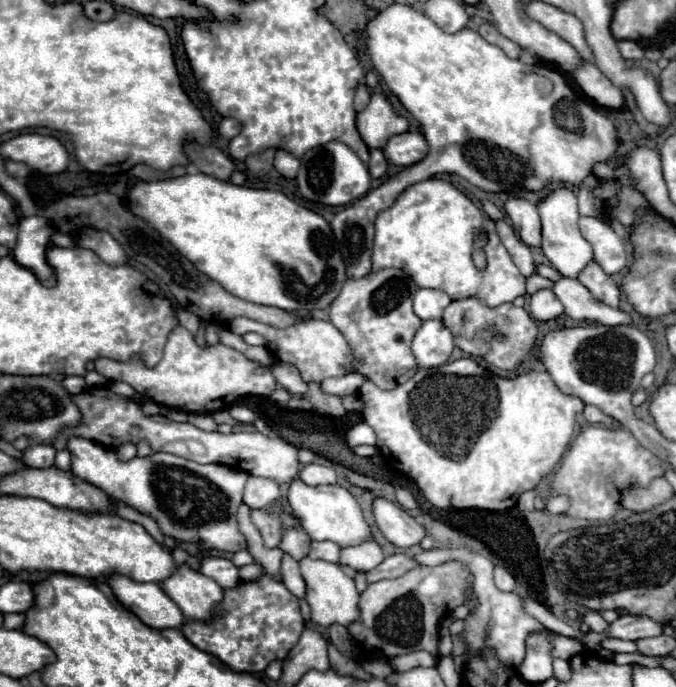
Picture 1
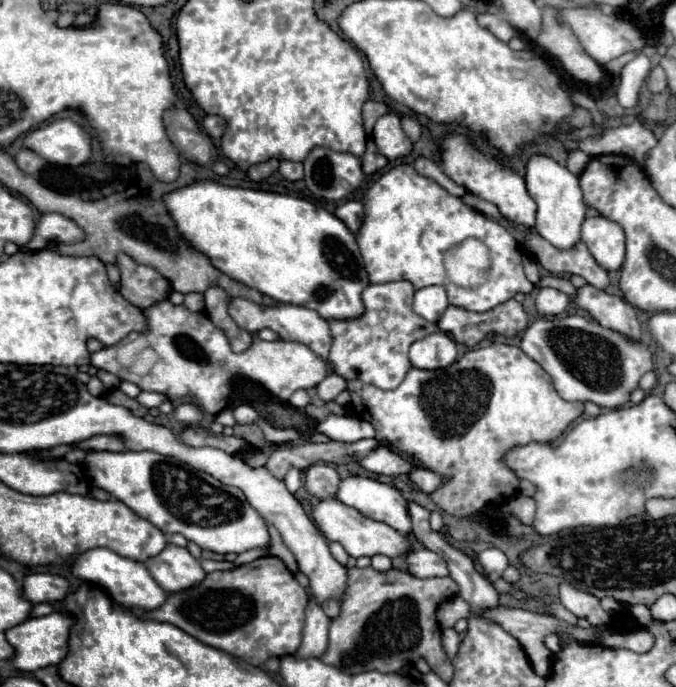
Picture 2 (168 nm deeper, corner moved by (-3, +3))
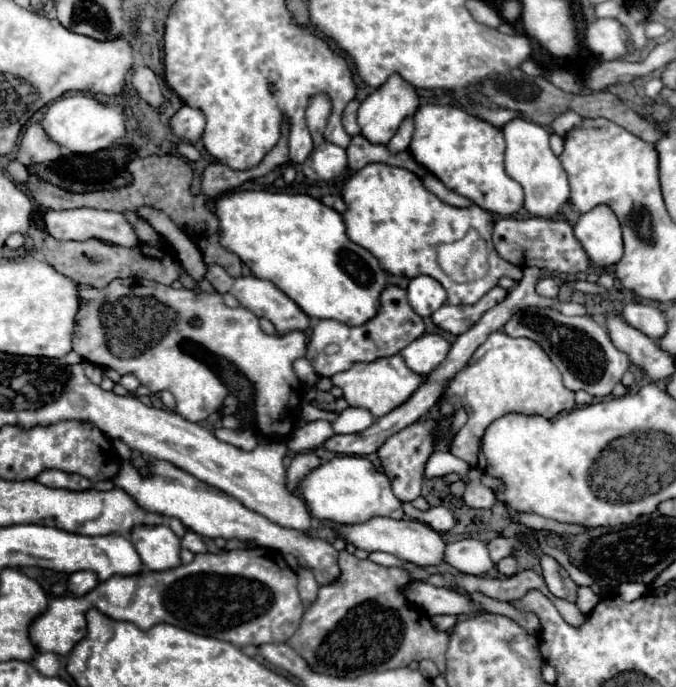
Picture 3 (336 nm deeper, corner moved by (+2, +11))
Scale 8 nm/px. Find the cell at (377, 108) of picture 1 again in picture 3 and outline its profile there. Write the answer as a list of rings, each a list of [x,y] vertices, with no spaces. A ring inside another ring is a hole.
[[[407,117],[407,119],[403,119],[403,123],[399,125],[395,137],[389,141],[387,147],[389,147],[391,151],[405,151],[405,149],[409,147],[409,143],[411,143],[411,137],[413,137],[413,119]]]

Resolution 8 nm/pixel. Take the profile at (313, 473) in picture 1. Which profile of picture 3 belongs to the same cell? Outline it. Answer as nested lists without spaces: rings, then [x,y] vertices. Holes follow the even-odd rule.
[[[309,451],[309,453],[297,453],[287,469],[287,483],[291,489],[295,489],[299,485],[299,481],[303,477],[307,477],[307,473],[311,473],[313,469],[317,469],[321,465],[321,459]]]

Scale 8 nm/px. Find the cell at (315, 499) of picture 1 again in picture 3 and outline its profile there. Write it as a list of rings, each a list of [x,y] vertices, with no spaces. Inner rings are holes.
[[[371,517],[363,523],[355,523],[355,525],[341,525],[337,529],[337,533],[351,545],[355,545],[357,549],[363,551],[385,551],[391,553],[403,561],[415,563],[415,565],[439,565],[443,561],[443,549],[445,543],[441,539],[441,535],[437,531],[433,531],[431,527],[427,527],[425,523],[413,521],[413,519],[389,519],[389,517]]]

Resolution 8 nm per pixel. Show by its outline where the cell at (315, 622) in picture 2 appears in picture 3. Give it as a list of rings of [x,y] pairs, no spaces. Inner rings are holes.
[[[299,569],[297,571],[297,577],[299,577],[299,595],[301,595],[301,601],[305,605],[311,605],[311,601],[315,601],[317,597],[317,591],[319,591],[319,585],[313,577],[313,573],[309,569]]]

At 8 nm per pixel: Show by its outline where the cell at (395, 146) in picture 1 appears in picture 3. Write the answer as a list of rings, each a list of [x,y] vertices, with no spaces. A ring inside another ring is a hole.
[[[391,75],[387,79],[387,83],[383,87],[379,87],[373,95],[369,95],[359,111],[357,111],[357,123],[361,127],[361,133],[371,141],[371,143],[379,143],[379,145],[387,145],[387,141],[391,141],[391,137],[395,135],[399,123],[413,115],[417,111],[417,91],[405,83],[399,75]]]

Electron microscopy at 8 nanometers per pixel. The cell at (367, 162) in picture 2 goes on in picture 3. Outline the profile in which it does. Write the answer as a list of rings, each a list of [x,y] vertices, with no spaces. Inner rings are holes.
[[[355,135],[351,139],[351,145],[347,147],[347,157],[349,157],[349,167],[353,171],[363,169],[369,163],[385,163],[385,165],[395,165],[395,167],[405,167],[413,171],[419,177],[429,175],[427,169],[423,169],[409,151],[403,153],[391,153],[385,145],[373,145],[369,143],[363,135]]]

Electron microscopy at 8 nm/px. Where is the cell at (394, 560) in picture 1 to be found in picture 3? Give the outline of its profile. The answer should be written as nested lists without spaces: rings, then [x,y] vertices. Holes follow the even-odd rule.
[[[463,539],[463,541],[449,543],[445,547],[445,563],[469,575],[483,575],[493,567],[487,545],[475,539]]]

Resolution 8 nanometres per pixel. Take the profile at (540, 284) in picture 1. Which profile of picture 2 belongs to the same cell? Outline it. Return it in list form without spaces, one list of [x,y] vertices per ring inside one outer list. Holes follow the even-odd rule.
[[[554,275],[544,277],[544,279],[538,283],[538,287],[554,287],[554,289],[566,293],[568,297],[574,297],[574,295],[576,295],[576,287],[574,287],[568,279],[564,279],[564,277],[554,277]]]

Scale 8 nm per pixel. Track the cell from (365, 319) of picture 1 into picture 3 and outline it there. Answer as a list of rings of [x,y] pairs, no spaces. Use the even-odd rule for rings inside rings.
[[[387,285],[379,297],[379,309],[373,319],[359,327],[351,327],[341,321],[321,319],[311,333],[307,345],[307,361],[313,365],[317,375],[333,377],[335,373],[347,371],[353,363],[371,363],[379,357],[399,355],[403,347],[407,347],[413,339],[421,337],[425,331],[425,321],[409,307],[407,291],[399,285]]]

